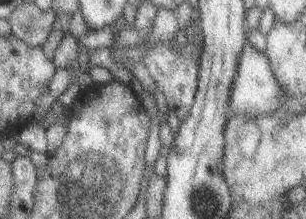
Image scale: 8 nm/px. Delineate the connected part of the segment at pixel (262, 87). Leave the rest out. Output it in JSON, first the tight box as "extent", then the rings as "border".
{"extent":[227,37,281,119],"border":[[[245,37],[242,49],[237,55],[235,74],[229,87],[227,119],[232,116],[256,117],[264,113],[270,114],[278,110],[280,101],[281,93],[273,78],[269,62],[266,61],[263,52],[256,50]]]}

